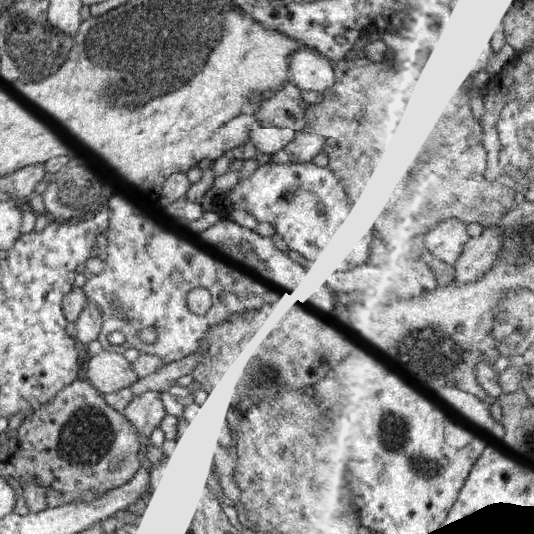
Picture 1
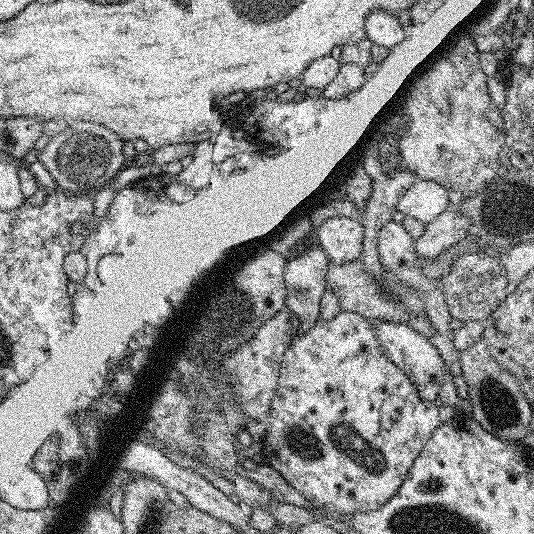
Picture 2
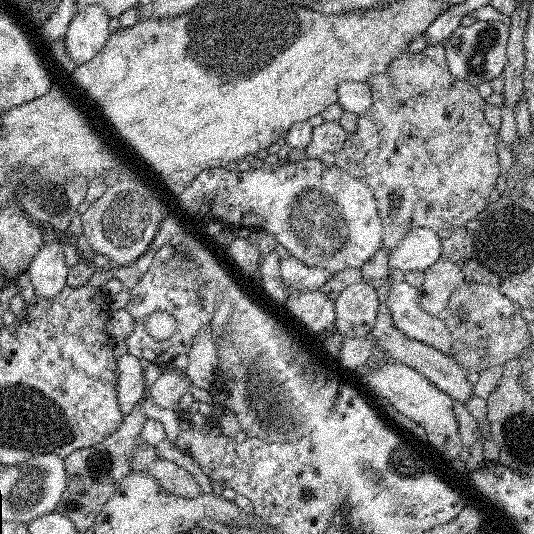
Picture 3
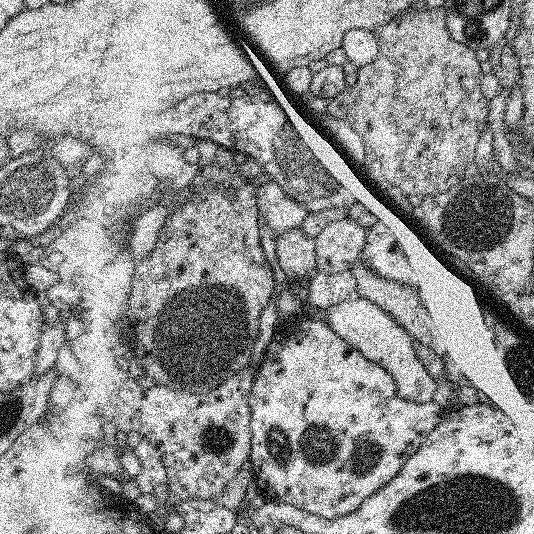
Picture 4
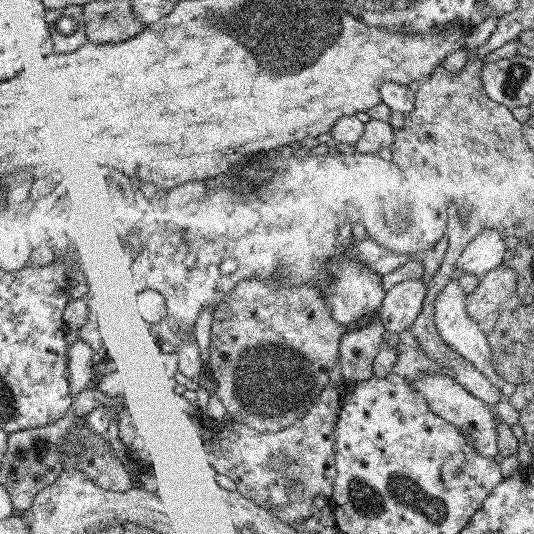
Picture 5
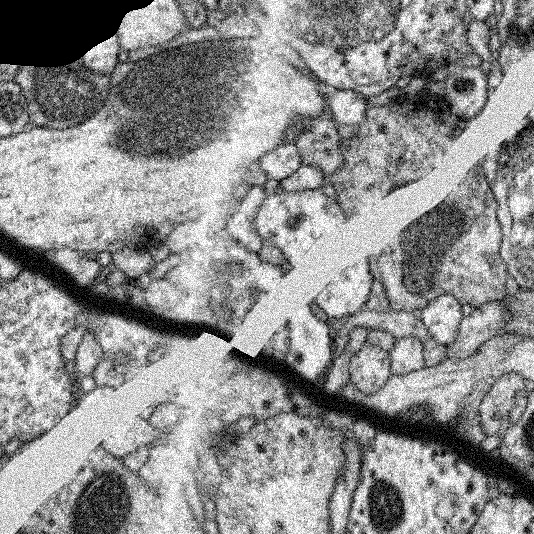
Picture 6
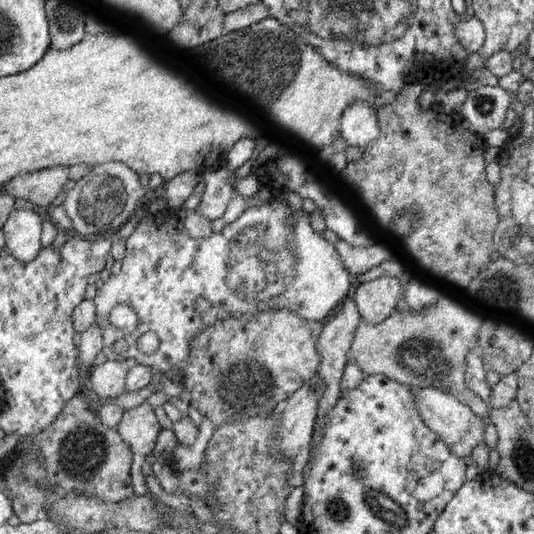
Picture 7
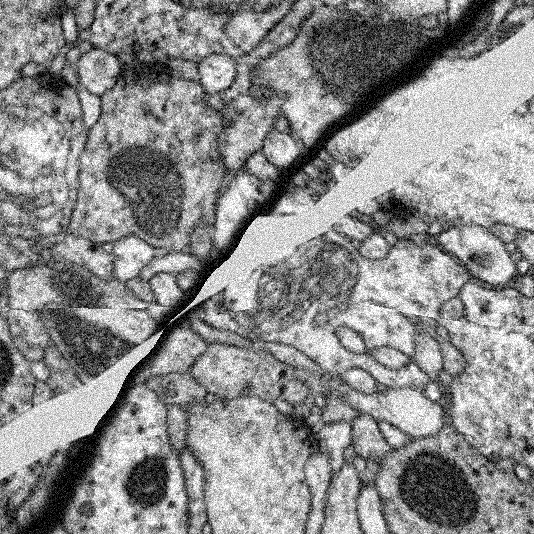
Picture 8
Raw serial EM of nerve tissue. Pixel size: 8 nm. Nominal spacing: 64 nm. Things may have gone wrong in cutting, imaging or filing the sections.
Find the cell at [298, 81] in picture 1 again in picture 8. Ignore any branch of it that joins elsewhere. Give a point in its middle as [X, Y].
[216, 71]

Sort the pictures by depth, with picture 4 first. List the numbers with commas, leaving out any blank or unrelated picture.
4, 3, 5, 2, 7, 1, 6, 8

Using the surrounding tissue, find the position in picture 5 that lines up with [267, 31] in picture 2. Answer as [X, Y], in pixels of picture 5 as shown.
[281, 88]

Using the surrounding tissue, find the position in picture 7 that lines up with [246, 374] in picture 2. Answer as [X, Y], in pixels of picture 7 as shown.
[278, 450]

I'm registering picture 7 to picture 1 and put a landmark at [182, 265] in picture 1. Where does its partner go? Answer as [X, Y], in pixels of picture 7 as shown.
[190, 276]

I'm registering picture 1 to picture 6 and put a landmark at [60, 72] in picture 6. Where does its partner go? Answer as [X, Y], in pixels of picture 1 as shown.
[30, 26]

